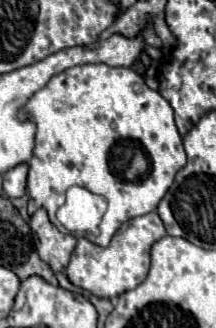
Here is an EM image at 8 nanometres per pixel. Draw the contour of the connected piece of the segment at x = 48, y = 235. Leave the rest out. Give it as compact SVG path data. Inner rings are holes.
M39 208L31 216L29 224L35 236L35 246L37 246L39 256L51 266L53 272L61 272L69 264L69 256L75 250L77 238L73 234L59 232L51 224L45 208Z

